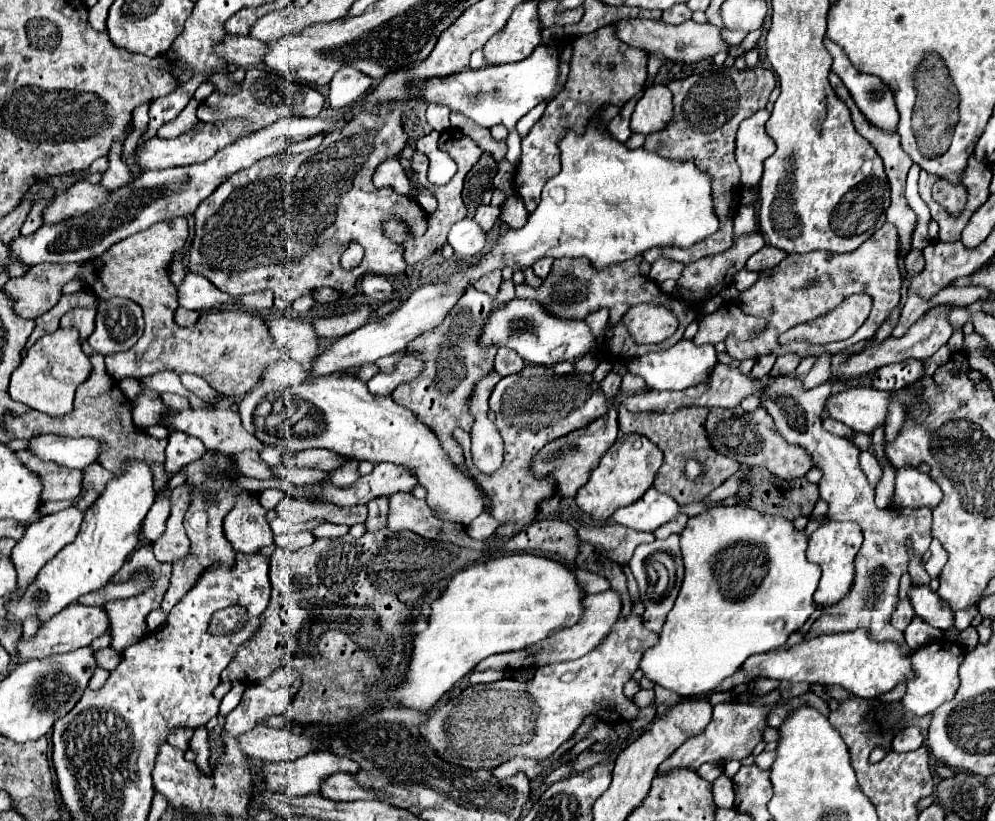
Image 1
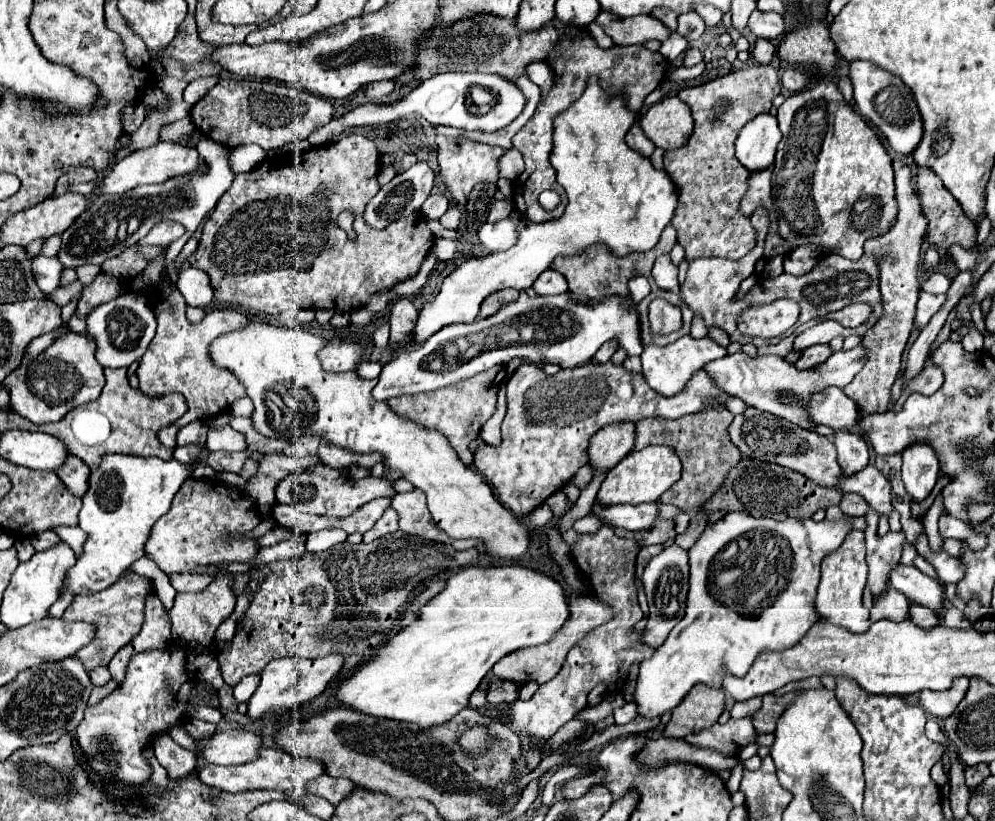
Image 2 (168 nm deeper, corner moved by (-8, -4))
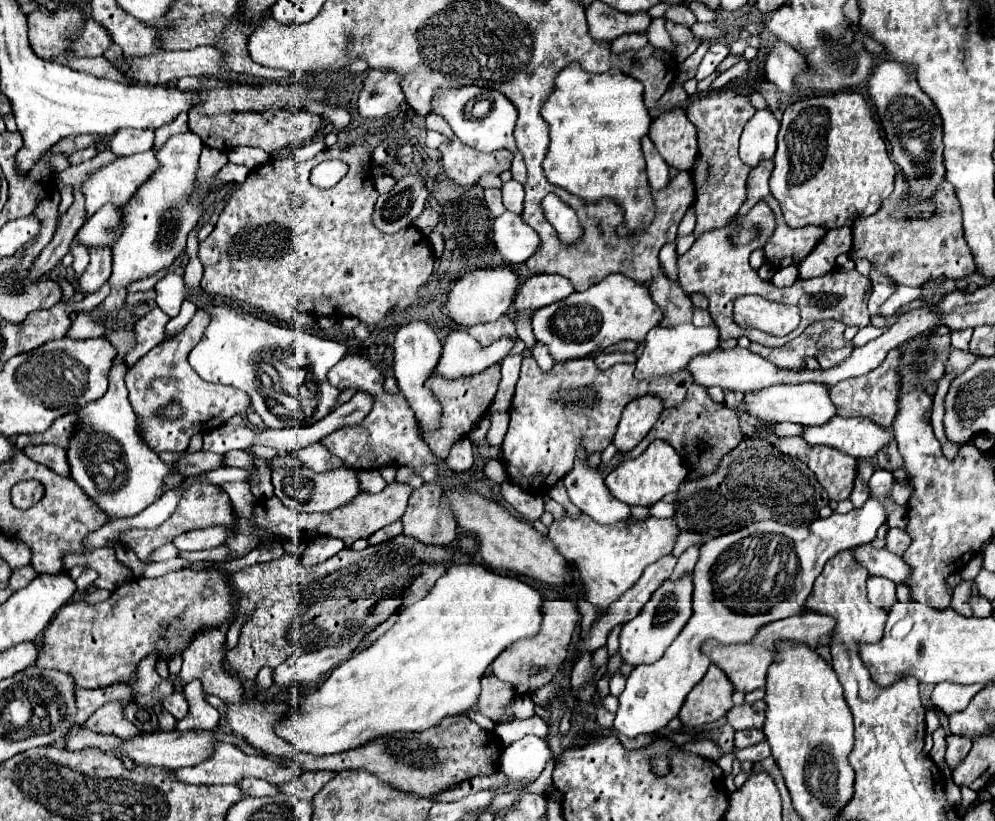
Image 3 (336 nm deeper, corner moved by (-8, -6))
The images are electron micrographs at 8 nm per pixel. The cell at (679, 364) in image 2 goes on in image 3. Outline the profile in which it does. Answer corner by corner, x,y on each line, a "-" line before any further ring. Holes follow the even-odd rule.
682,324
678,328
652,328
646,336
646,348
636,362
634,376
638,380
646,380
652,376
658,378
658,376
668,376
668,374
686,370
686,366
690,364
692,358
696,358
700,354
710,354
710,352
718,350
718,346
720,346
720,338
718,338
716,326
696,328
694,324

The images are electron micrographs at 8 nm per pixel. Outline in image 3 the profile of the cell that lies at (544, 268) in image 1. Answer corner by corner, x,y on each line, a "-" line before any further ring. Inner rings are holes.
534,274
522,284
514,300
514,306
516,310
532,312
536,308
542,308
544,304
554,304
558,300
564,300
572,292
574,292
572,284
558,274

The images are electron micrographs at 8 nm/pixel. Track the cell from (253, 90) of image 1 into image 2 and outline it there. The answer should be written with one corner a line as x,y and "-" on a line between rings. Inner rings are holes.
220,80
190,110
190,120
202,138
210,138
222,146
236,148
242,144
258,144
264,150
276,150
288,142
306,140
318,126
332,120
334,108
326,98
314,96
286,84
268,80

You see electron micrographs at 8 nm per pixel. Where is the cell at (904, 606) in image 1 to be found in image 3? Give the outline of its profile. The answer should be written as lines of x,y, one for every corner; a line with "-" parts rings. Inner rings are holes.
880,576
868,578
868,600
878,608
890,608
896,604
896,584

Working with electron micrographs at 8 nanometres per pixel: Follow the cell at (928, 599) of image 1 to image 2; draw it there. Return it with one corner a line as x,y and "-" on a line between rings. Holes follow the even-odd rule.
906,564
894,566
894,570
890,572
890,586
906,594
908,600
926,606
930,610
938,610
944,606
940,582
922,574
914,566
906,566

